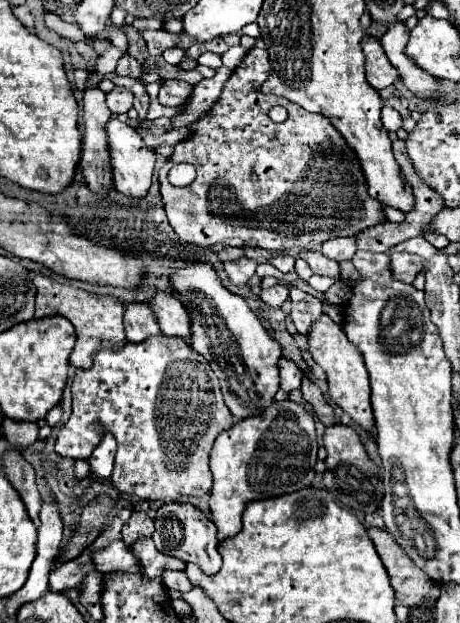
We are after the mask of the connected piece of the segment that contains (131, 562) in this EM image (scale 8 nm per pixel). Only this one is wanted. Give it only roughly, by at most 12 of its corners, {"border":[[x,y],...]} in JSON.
{"border":[[112,543],[94,553],[102,573],[142,573],[126,545]]}

